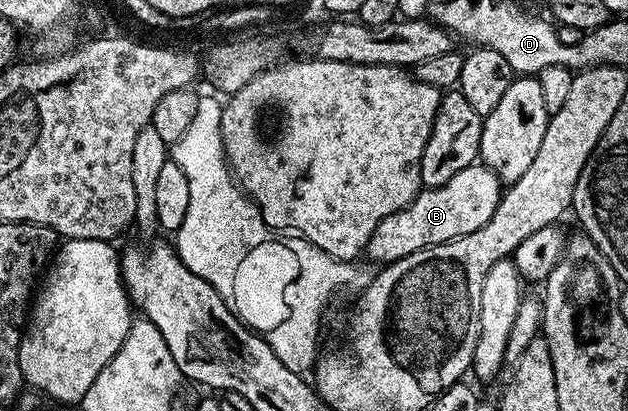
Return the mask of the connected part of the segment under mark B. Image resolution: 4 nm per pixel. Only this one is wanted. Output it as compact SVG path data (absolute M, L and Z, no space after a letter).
M476 164L461 168L453 180L440 186L420 189L408 206L381 220L369 240L366 257L371 257L378 264L396 262L413 252L424 250L426 246L445 244L469 232L477 232L477 228L489 224L489 216L493 216L500 197L499 177L489 167Z

